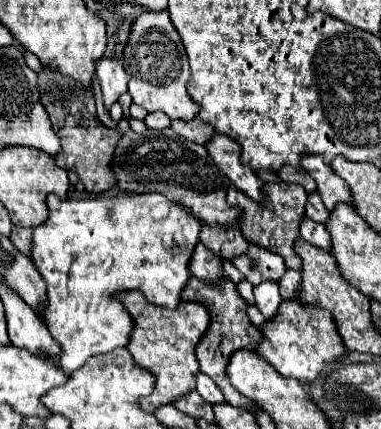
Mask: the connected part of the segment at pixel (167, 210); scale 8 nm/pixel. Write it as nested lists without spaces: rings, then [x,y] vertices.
[[[52,193],[46,197],[48,219],[34,229],[30,259],[46,281],[48,301],[40,305],[40,319],[60,343],[60,369],[70,377],[92,355],[108,353],[116,347],[126,347],[132,321],[122,303],[112,295],[120,291],[140,291],[150,303],[174,309],[180,303],[180,293],[190,277],[188,261],[198,243],[200,219],[190,215],[182,205],[168,201],[160,193],[116,195],[96,199],[58,199]]]

